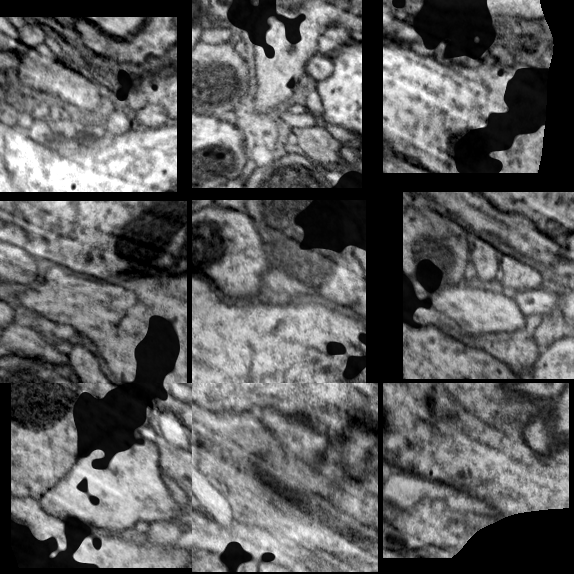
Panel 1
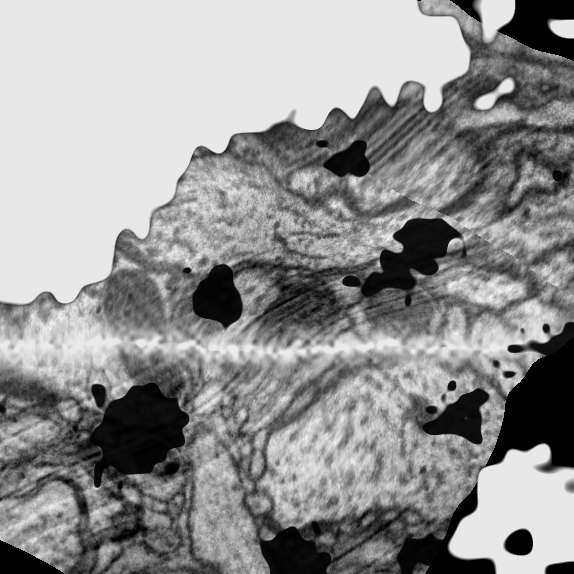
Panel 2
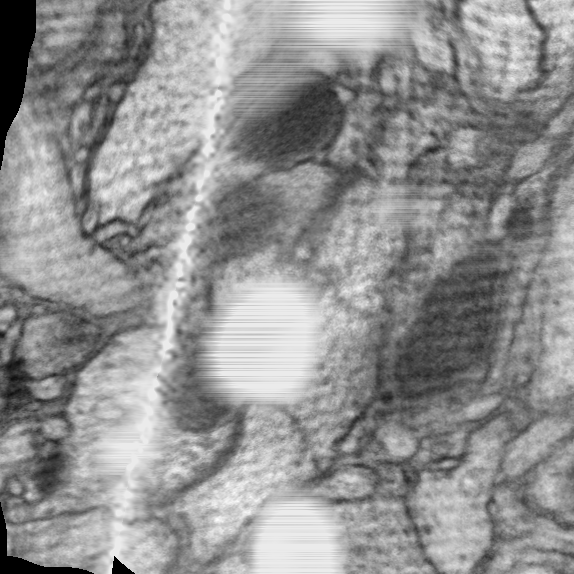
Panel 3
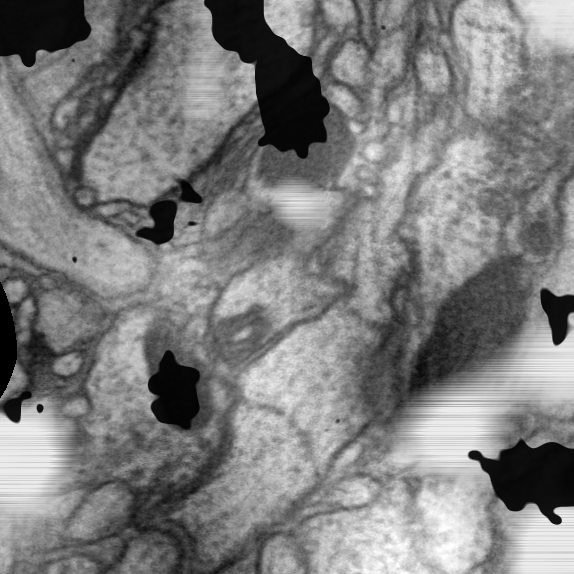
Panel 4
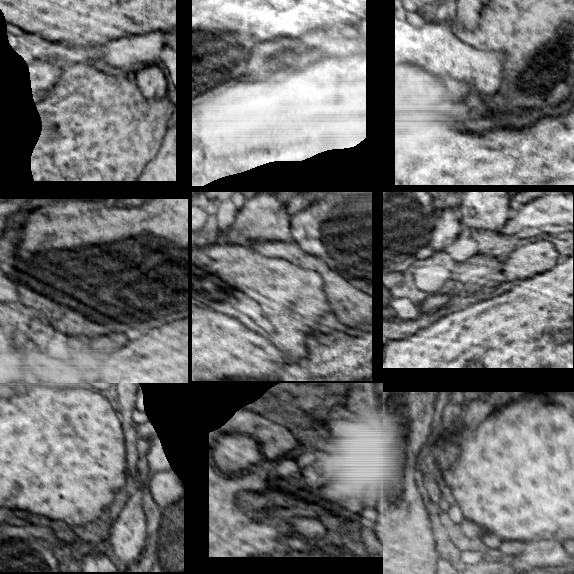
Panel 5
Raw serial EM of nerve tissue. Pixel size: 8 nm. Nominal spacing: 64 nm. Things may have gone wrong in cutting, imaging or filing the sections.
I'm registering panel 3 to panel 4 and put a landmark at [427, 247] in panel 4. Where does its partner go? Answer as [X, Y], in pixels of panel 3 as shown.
[421, 231]

